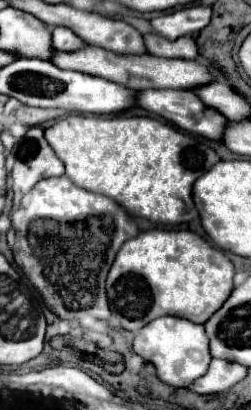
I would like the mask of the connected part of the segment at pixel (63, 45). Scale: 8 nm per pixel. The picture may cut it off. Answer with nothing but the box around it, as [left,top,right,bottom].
[52,27,84,51]

